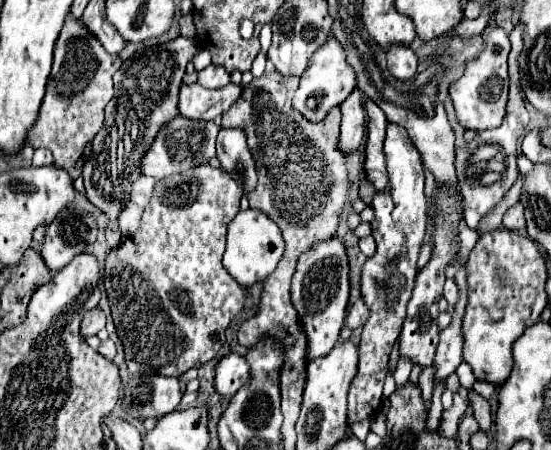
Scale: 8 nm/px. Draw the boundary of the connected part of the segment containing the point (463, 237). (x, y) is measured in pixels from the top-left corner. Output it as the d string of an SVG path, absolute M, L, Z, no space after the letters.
M461 221L461 225L459 225L461 253L459 253L457 257L463 257L463 259L467 259L467 255L469 255L469 253L471 253L471 249L473 249L473 245L477 243L477 237L479 237L479 233L477 233L475 229L469 229L469 227L465 225L465 221Z

